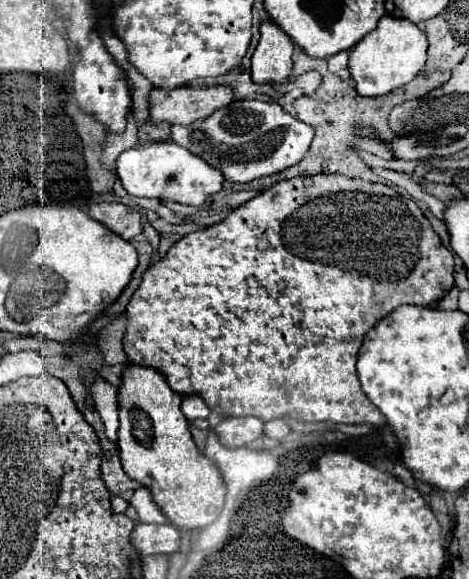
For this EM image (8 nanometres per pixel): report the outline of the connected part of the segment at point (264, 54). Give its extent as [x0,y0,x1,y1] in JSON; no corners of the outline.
[251,22,293,84]

